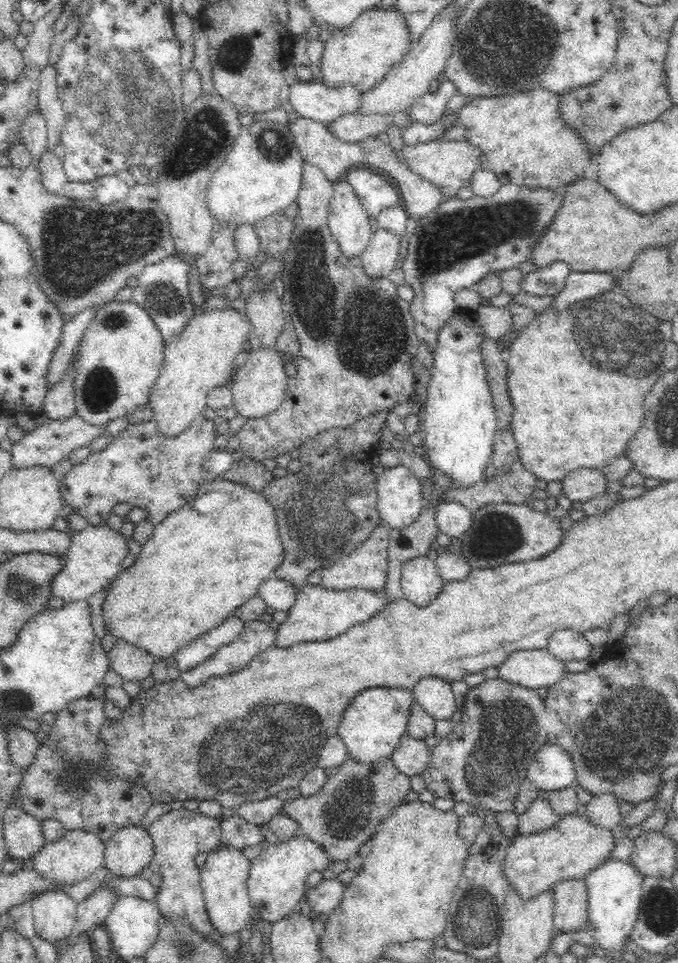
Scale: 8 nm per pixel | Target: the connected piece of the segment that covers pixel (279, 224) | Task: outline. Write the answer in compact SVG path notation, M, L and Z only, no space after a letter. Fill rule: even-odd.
M272 213L253 224L259 238L259 246L266 251L266 257L276 253L284 256L290 244L293 221L283 213Z

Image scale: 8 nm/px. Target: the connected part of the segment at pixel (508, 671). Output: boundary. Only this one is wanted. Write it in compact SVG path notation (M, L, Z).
M546 649L515 650L498 666L499 678L529 689L552 686L564 678L565 662Z

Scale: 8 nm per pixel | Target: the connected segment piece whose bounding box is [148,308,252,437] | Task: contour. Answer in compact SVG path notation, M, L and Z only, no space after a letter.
M211 309L194 315L180 336L165 345L160 374L148 396L152 418L162 435L169 437L186 430L207 406L211 388L230 383L237 368L234 359L242 344L252 338L252 325L247 313L237 309Z

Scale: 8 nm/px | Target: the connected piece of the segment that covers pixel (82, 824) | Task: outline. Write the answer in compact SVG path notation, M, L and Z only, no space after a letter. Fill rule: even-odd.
M94 696L82 697L69 702L56 713L48 736L42 736L42 744L35 752L32 764L22 774L18 786L19 805L28 814L40 820L54 819L69 830L88 830L96 833L106 842L116 829L126 825L136 825L142 816L154 804L151 794L141 784L134 786L131 782L119 778L106 778L99 773L99 762L103 759L105 746L100 740L100 728L107 719L104 714L103 700Z

